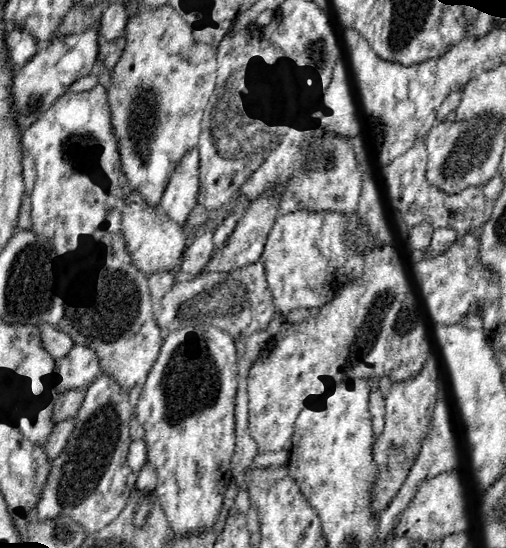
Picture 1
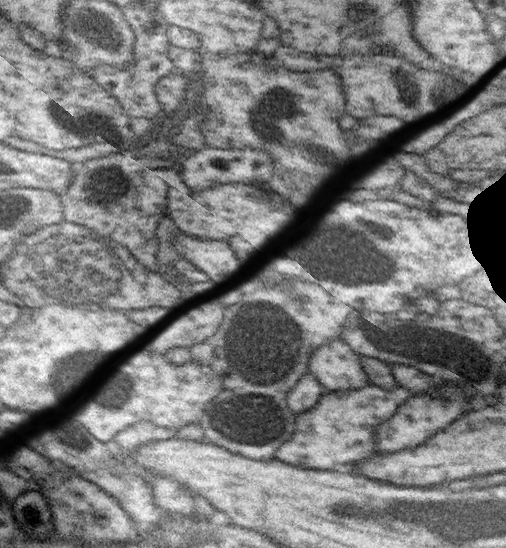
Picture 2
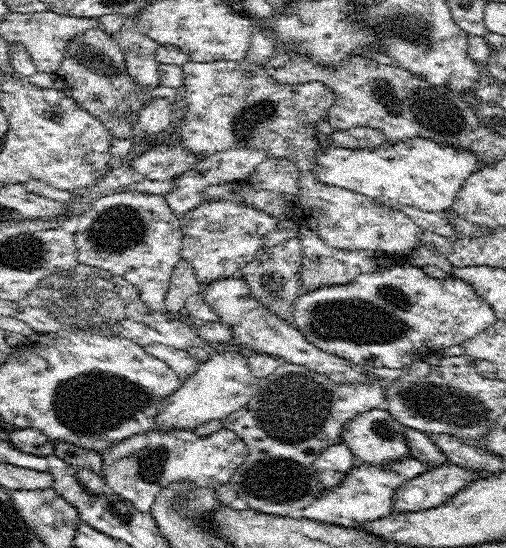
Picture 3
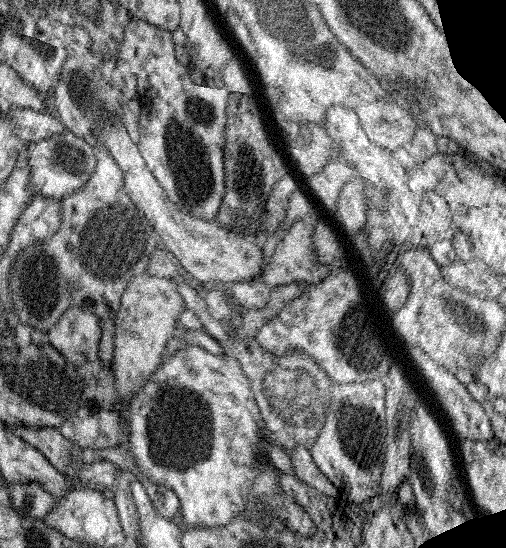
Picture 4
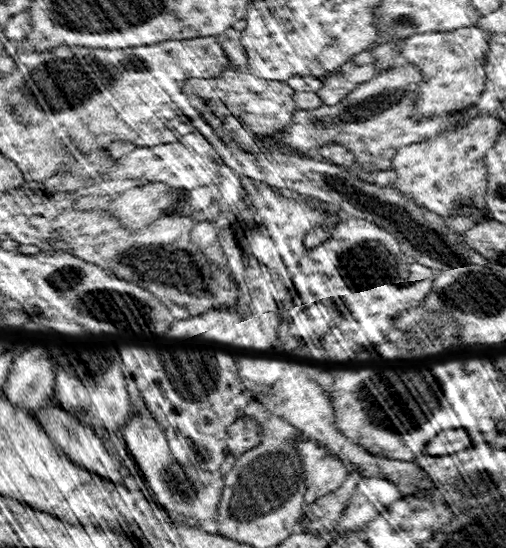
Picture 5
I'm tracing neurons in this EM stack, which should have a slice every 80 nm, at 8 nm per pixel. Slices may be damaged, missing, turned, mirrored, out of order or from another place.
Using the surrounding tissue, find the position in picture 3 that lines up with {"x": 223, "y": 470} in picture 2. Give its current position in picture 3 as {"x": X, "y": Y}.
{"x": 253, "y": 533}

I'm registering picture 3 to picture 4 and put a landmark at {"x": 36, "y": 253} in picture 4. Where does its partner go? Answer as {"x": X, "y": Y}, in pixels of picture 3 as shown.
{"x": 302, "y": 477}

